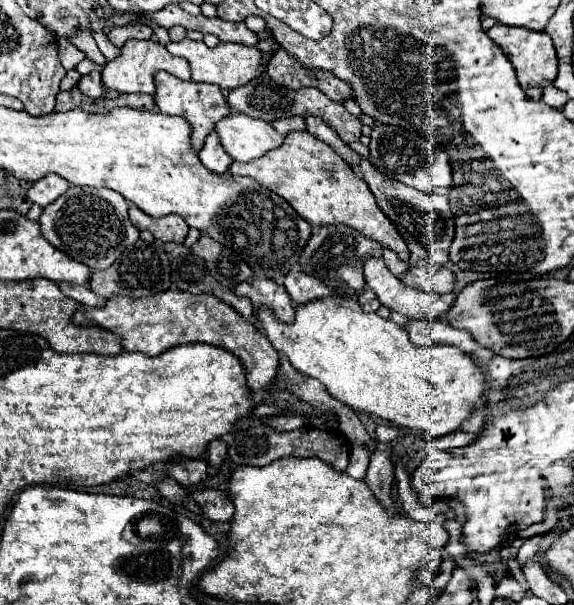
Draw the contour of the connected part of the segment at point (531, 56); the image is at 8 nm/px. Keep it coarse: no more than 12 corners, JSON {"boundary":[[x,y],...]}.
{"boundary":[[494,24],[488,36],[526,90],[558,76],[546,32]]}

